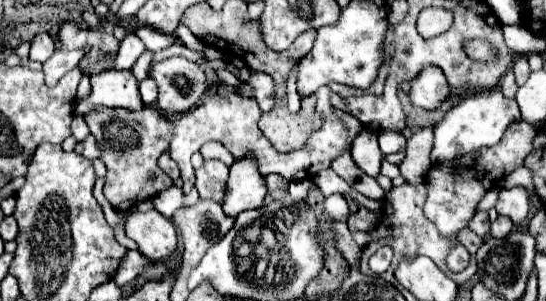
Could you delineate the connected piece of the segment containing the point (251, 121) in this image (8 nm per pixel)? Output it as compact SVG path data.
M322 86L317 90L316 112L323 118L322 129L312 133L312 137L306 141L306 145L298 151L292 151L292 153L278 153L270 145L270 141L264 137L264 133L258 127L260 107L258 107L256 99L252 99L252 97L242 97L242 95L230 95L230 99L206 97L198 107L192 107L190 111L172 115L170 119L174 123L174 133L172 133L172 141L170 141L170 157L180 167L180 179L184 183L184 193L190 193L190 189L194 187L194 169L192 169L190 157L206 141L212 141L212 139L230 147L230 153L234 155L234 159L244 159L244 157L256 159L258 171L262 175L276 173L276 175L284 177L286 181L302 181L302 179L314 177L322 169L328 169L330 163L346 149L346 137L348 137L344 123L340 123L332 115L331 93L328 86Z

